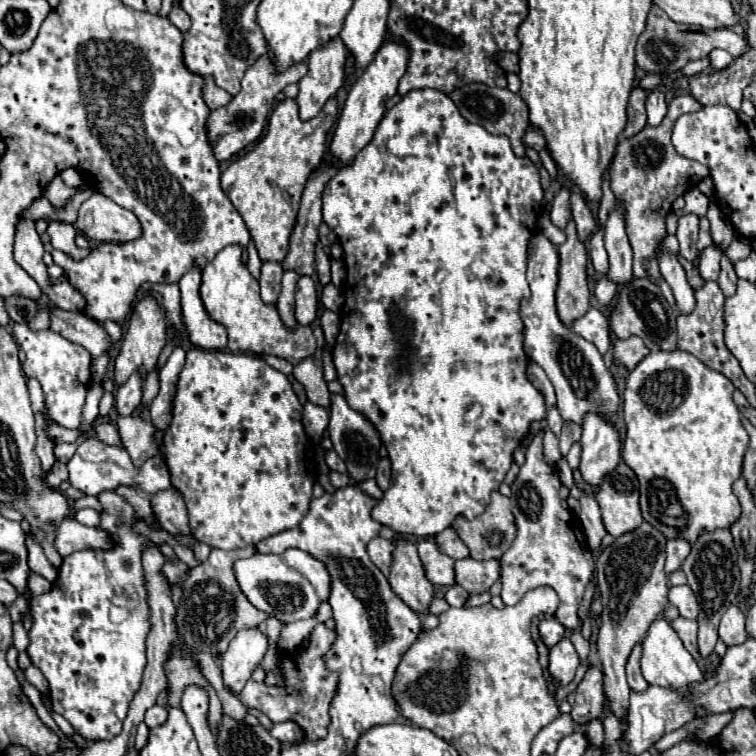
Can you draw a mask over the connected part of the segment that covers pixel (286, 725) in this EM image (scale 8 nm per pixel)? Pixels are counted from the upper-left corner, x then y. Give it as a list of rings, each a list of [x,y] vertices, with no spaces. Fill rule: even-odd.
[[[281,722],[275,724],[271,730],[271,736],[275,736],[281,744],[299,744],[303,742],[303,728],[297,722]]]

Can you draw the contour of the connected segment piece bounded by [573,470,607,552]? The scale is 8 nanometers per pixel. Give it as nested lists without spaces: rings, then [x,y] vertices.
[[[573,470],[573,480],[575,480],[575,486],[583,492],[579,498],[579,502],[581,502],[581,512],[579,512],[581,528],[583,528],[583,534],[587,538],[589,548],[597,552],[601,548],[601,538],[607,534],[603,520],[601,520],[601,510],[599,510],[599,504],[595,500],[593,488],[589,488],[589,484],[585,484],[585,480],[581,480],[579,470]]]

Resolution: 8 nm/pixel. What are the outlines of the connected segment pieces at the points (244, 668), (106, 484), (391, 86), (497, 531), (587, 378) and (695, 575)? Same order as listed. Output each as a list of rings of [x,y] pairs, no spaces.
[[[259,626],[239,630],[221,658],[225,686],[239,694],[245,682],[251,678],[253,670],[263,660],[267,648],[269,648],[269,640],[265,632],[259,630]]]
[[[85,440],[81,446],[77,446],[73,458],[67,462],[67,468],[69,468],[69,484],[81,490],[85,496],[97,496],[103,490],[115,490],[119,486],[129,486],[133,490],[155,494],[171,486],[169,470],[161,456],[147,460],[141,468],[135,468],[131,464],[129,454],[123,448],[105,446],[101,440]]]
[[[387,36],[381,48],[377,50],[375,58],[371,60],[371,64],[363,70],[361,78],[349,90],[333,140],[331,140],[333,160],[337,160],[339,166],[349,164],[349,160],[353,160],[353,156],[373,138],[373,132],[377,130],[377,124],[381,122],[381,116],[385,114],[385,104],[397,92],[397,82],[405,74],[407,60],[409,60],[409,48],[405,48],[405,44],[397,44],[397,40],[389,40]]]
[[[493,492],[491,504],[481,516],[473,520],[457,516],[453,520],[453,528],[469,546],[473,560],[501,558],[511,548],[517,532],[509,498],[499,492]]]
[[[533,236],[529,242],[529,286],[531,286],[531,298],[521,300],[521,320],[523,320],[523,350],[529,358],[533,358],[539,366],[543,366],[547,378],[551,380],[555,394],[557,394],[557,408],[563,416],[563,420],[575,420],[581,424],[581,418],[587,412],[597,412],[603,414],[609,420],[617,420],[617,410],[619,410],[619,394],[617,394],[617,384],[613,376],[609,374],[599,350],[595,344],[589,340],[577,336],[573,330],[565,328],[561,324],[557,310],[555,310],[555,288],[557,288],[557,272],[559,272],[559,252],[557,246],[551,244],[545,236]]]
[[[719,528],[713,532],[703,532],[691,548],[691,554],[685,558],[685,564],[681,570],[687,576],[687,584],[699,598],[701,610],[699,610],[699,652],[701,656],[709,656],[717,642],[717,626],[719,618],[725,614],[725,608],[729,604],[737,602],[739,584],[741,584],[741,572],[737,566],[737,548],[733,544],[733,536],[727,528]]]

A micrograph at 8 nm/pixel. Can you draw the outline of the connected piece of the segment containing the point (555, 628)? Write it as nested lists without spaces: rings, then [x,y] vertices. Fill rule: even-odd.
[[[543,618],[539,624],[539,634],[541,640],[551,648],[565,636],[565,628],[555,618]]]

